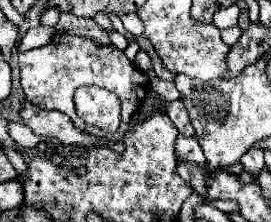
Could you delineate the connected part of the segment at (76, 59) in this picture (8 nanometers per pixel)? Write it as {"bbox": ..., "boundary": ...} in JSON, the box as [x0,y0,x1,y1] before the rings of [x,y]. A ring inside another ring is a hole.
{"bbox":[18,32,148,142],"boundary":[[[66,32],[54,34],[52,40],[42,48],[18,52],[18,68],[20,68],[20,82],[22,82],[28,102],[44,110],[64,112],[70,118],[76,116],[72,118],[76,128],[88,134],[104,136],[106,140],[112,140],[112,142],[122,140],[124,132],[128,130],[132,114],[142,106],[146,92],[148,92],[148,76],[142,70],[138,70],[134,62],[130,62],[120,48],[112,44],[102,46],[90,38],[82,38],[76,34],[66,34]],[[80,86],[102,86],[118,96],[118,100],[122,102],[122,122],[116,132],[104,132],[102,128],[90,126],[84,120],[80,120],[80,116],[76,114],[76,106],[74,106],[74,92]]]}

